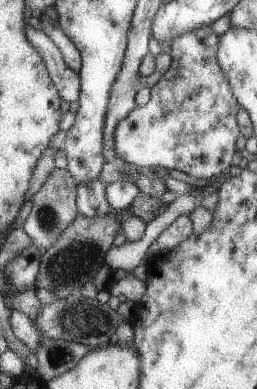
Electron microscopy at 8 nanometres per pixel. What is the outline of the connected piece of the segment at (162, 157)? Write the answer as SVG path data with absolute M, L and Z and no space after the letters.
M211 24L194 28L178 34L170 43L171 62L160 78L149 88L150 96L143 106L135 106L114 128L113 148L116 154L115 163L128 163L138 167L164 167L182 171L194 179L206 179L218 176L228 169L234 155L234 141L238 137L236 114L240 105L232 94L216 58L218 36L212 32Z

